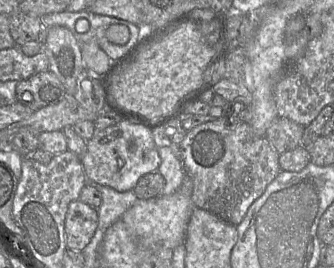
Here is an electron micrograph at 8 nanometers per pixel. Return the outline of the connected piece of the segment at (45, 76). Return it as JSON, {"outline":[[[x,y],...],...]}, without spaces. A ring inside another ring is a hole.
{"outline":[[[42,71],[26,80],[17,82],[16,99],[19,103],[37,111],[54,105],[66,96],[60,80],[51,71]]]}

